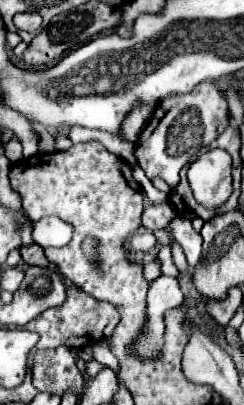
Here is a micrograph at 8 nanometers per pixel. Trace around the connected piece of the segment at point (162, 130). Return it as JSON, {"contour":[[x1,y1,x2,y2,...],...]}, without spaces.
{"contour":[[212,82,198,84,190,94,162,100,152,112,152,118,146,124,146,130,142,130,136,142,134,154,136,154,138,166,146,172,150,180,162,178,170,184,170,188,176,188,180,182,178,174,182,166,192,156,196,156,202,148,210,146,210,142,218,138,218,134,222,134,226,126,228,126,228,104,226,104,226,98]]}

